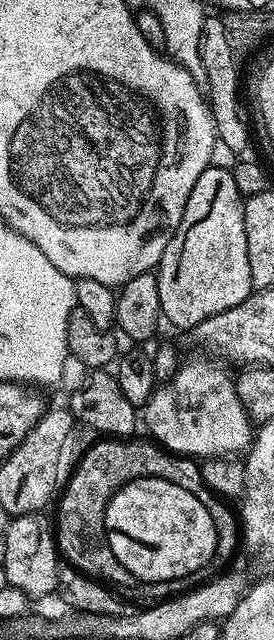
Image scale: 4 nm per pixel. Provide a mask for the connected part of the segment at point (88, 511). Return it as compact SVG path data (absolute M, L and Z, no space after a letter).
M98 439L97 443L91 446L91 450L87 450L87 454L77 463L76 468L73 470L73 475L70 476L69 481L60 489L59 499L55 504L55 509L57 508L55 539L60 559L77 569L77 571L82 572L85 576L92 576L93 579L100 580L117 590L126 588L129 592L139 588L139 581L135 578L135 574L131 574L120 564L115 558L115 554L109 548L109 545L105 543L105 511L109 505L110 498L123 485L130 484L133 480L142 480L143 478L154 476L155 478L163 478L167 482L173 482L173 472L177 472L177 476L181 476L181 480L177 480L175 486L179 486L183 490L185 490L185 476L189 476L189 480L193 480L193 484L197 484L197 488L202 488L205 485L203 474L201 473L201 464L196 459L188 456L178 456L170 452L169 449L161 447L156 442L150 442L148 439L145 439L146 441L137 439Z

